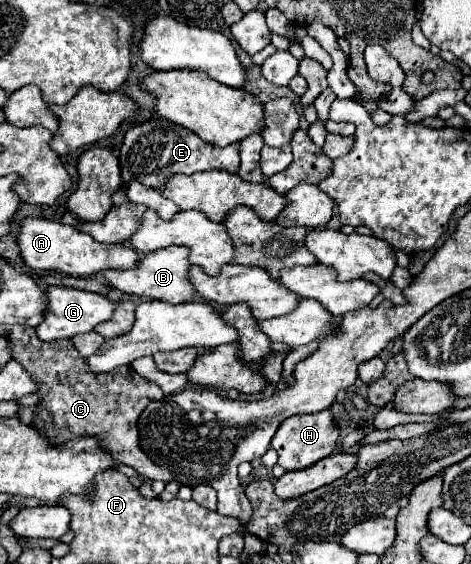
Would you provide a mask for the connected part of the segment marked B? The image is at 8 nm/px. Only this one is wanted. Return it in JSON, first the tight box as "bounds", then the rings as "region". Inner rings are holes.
{"bounds":[101,245,195,305],"region":[[[171,245],[167,249],[159,249],[159,251],[151,251],[151,253],[143,255],[135,269],[125,269],[125,271],[107,269],[101,273],[103,273],[103,279],[107,285],[111,285],[127,295],[135,295],[135,297],[143,297],[143,299],[157,299],[157,301],[167,301],[167,303],[177,305],[177,303],[191,301],[195,295],[195,289],[187,281],[187,271],[189,271],[187,249]]]}

